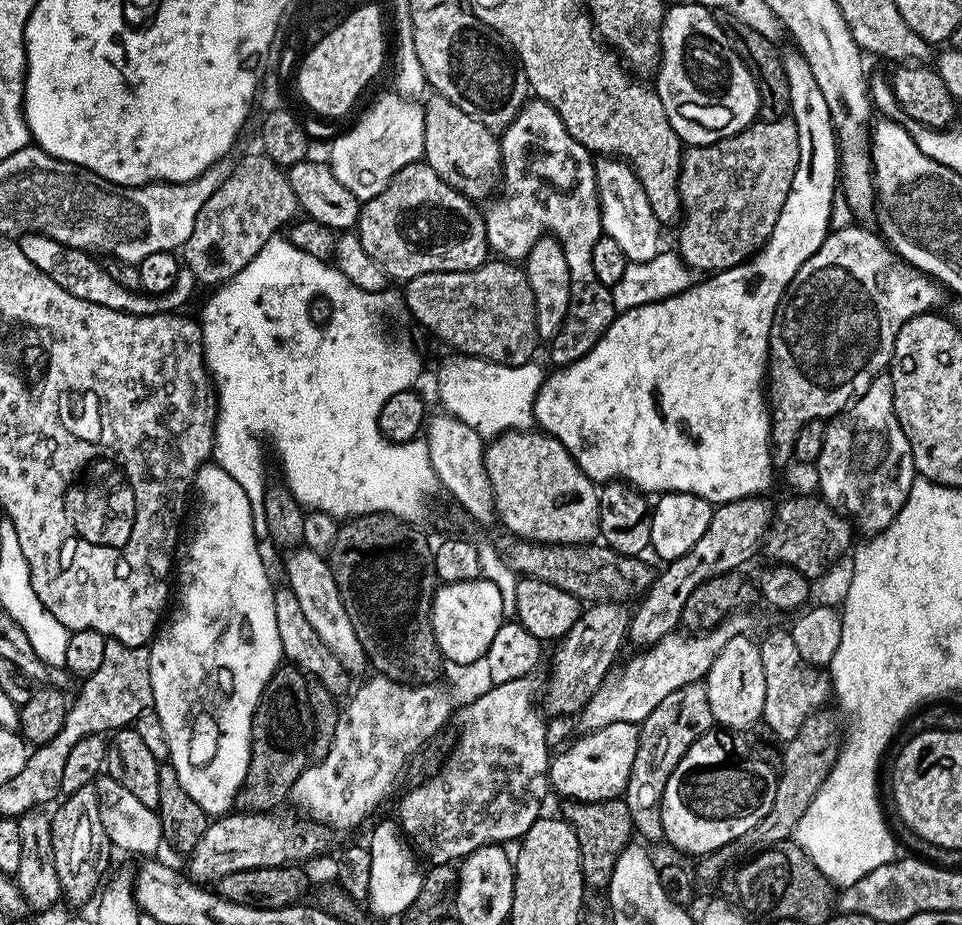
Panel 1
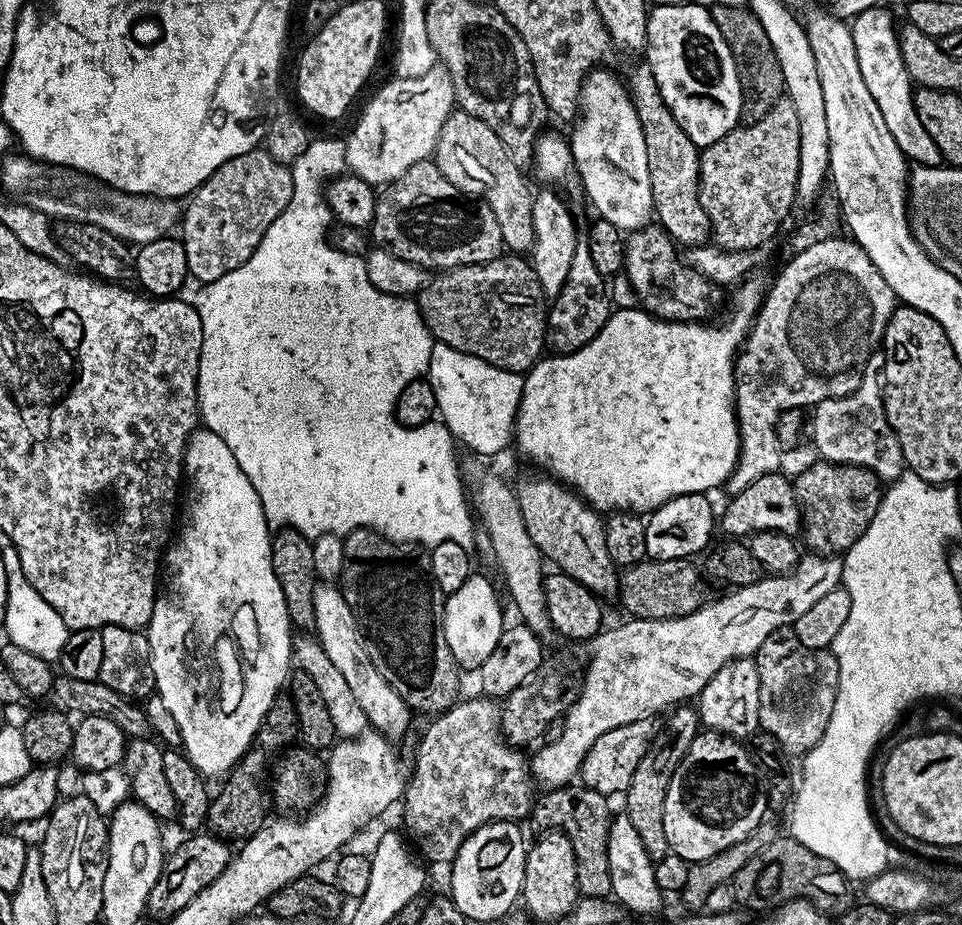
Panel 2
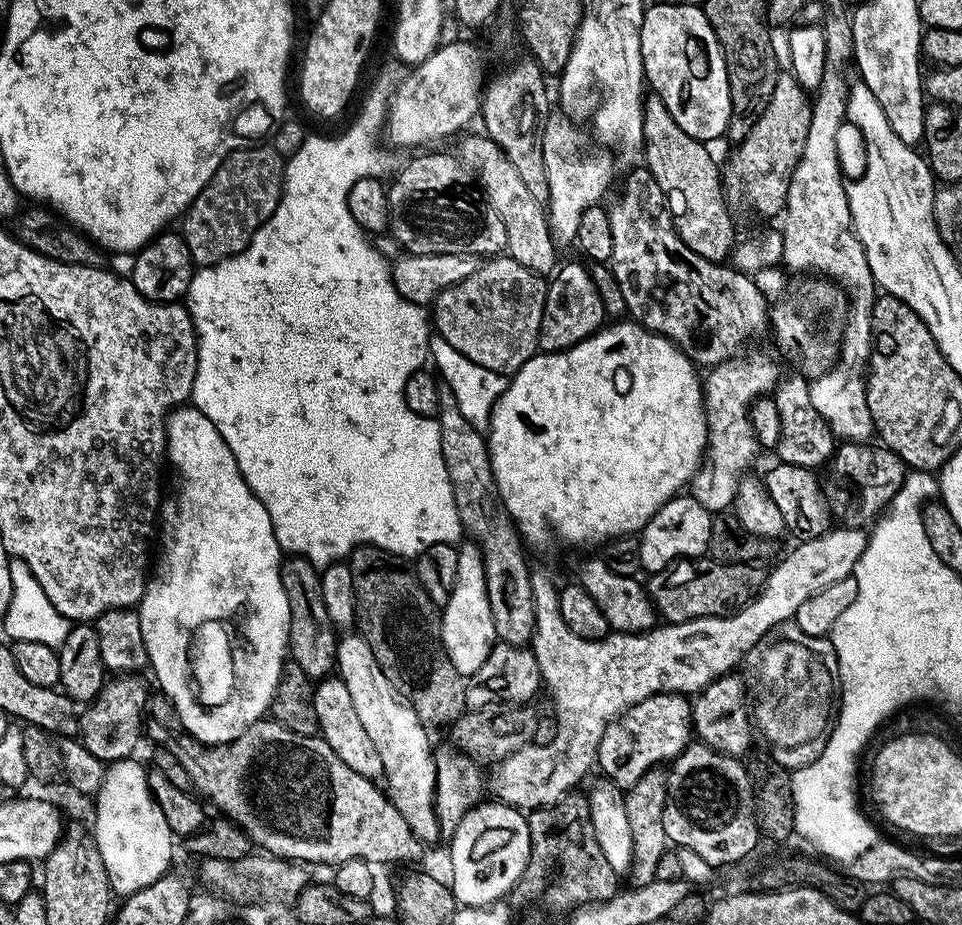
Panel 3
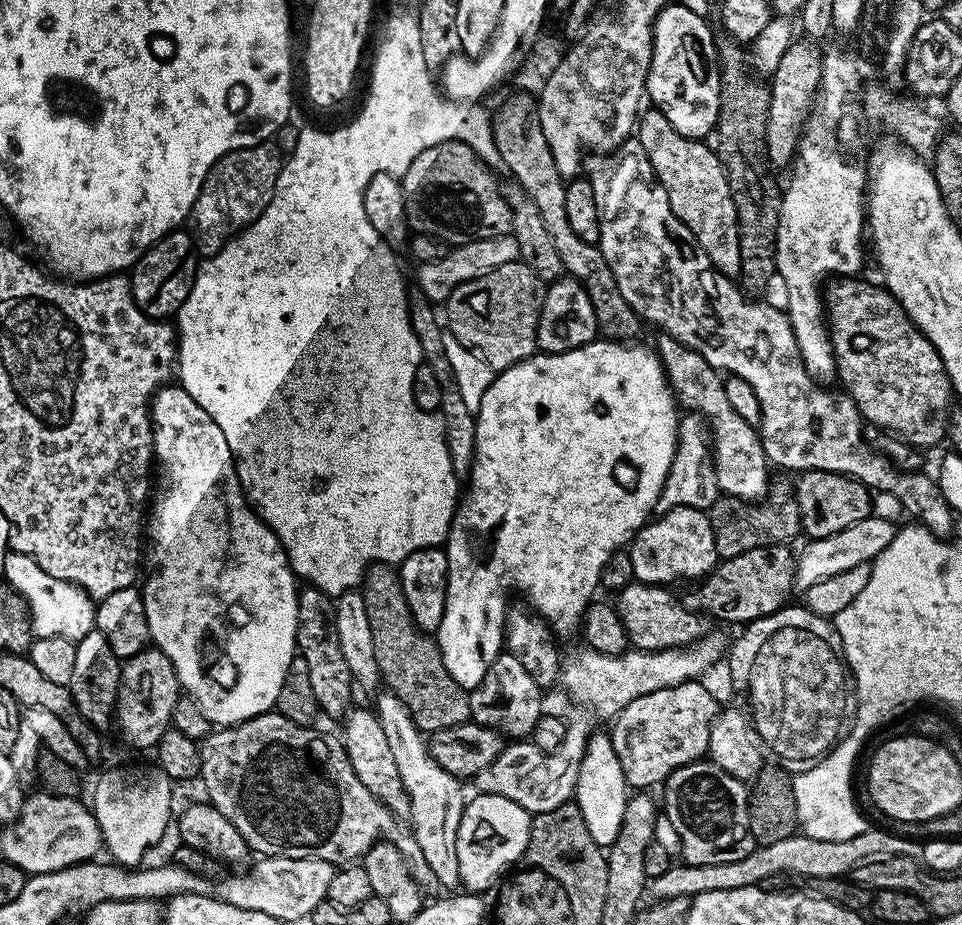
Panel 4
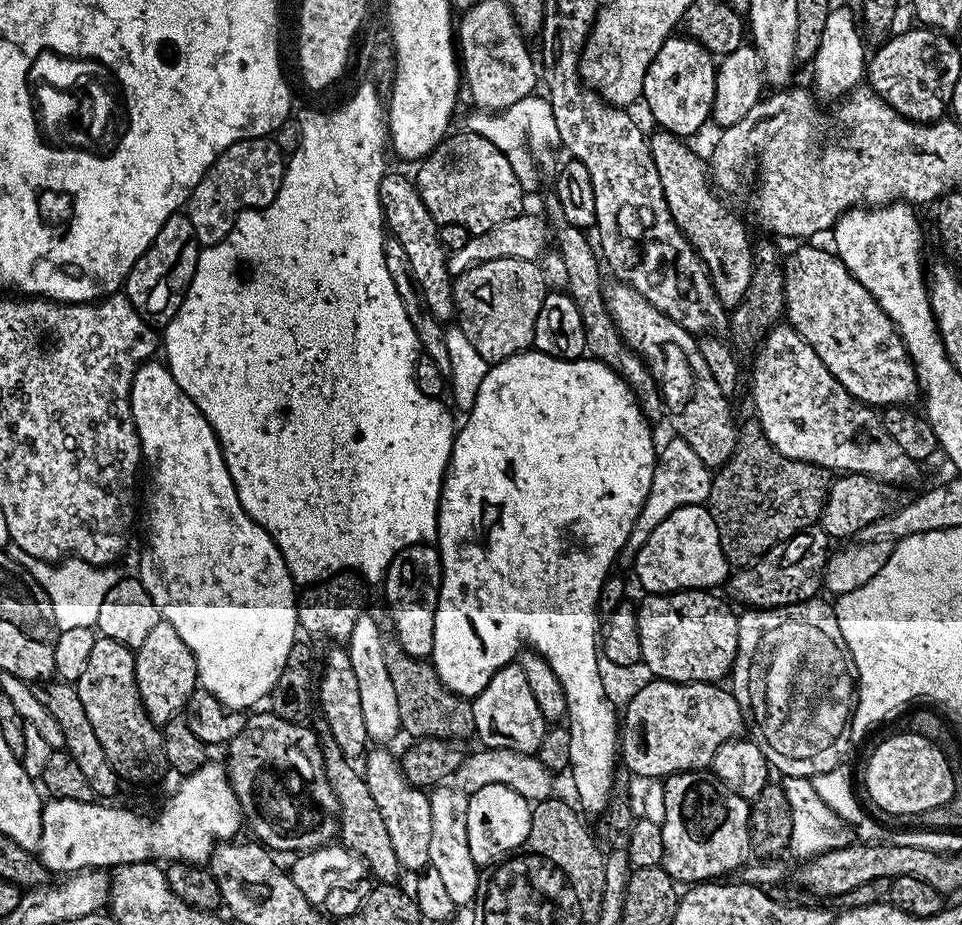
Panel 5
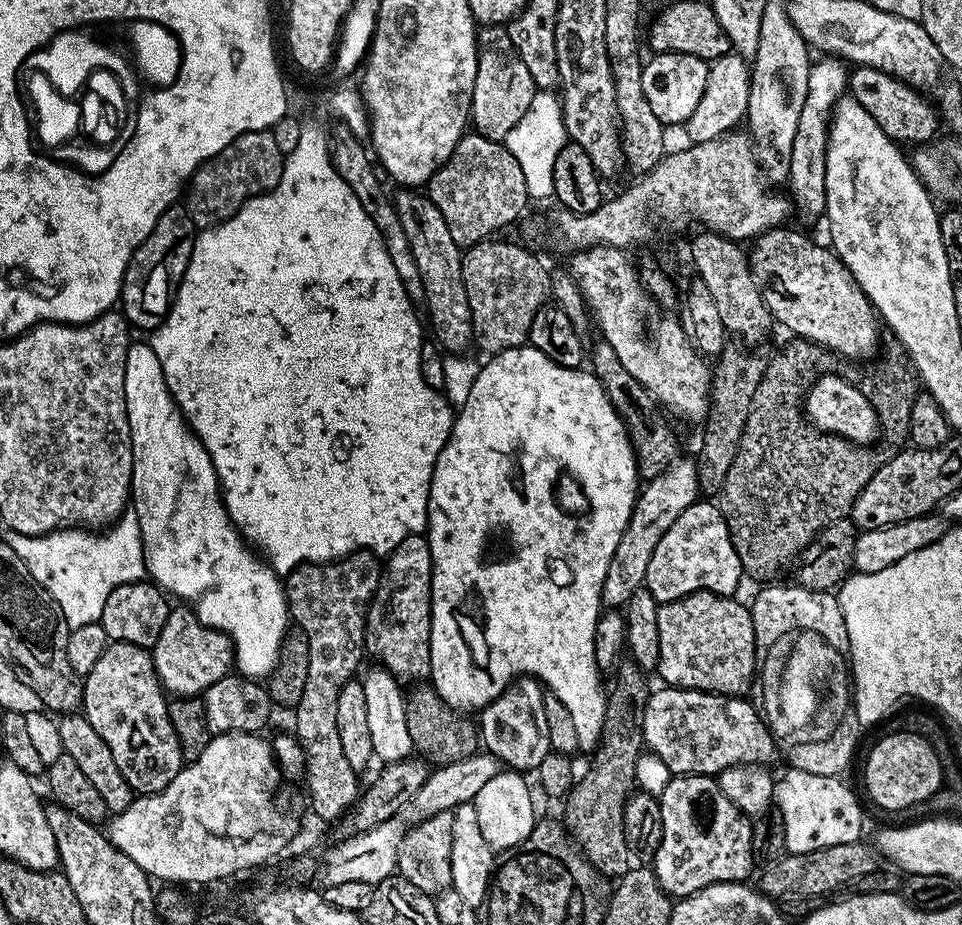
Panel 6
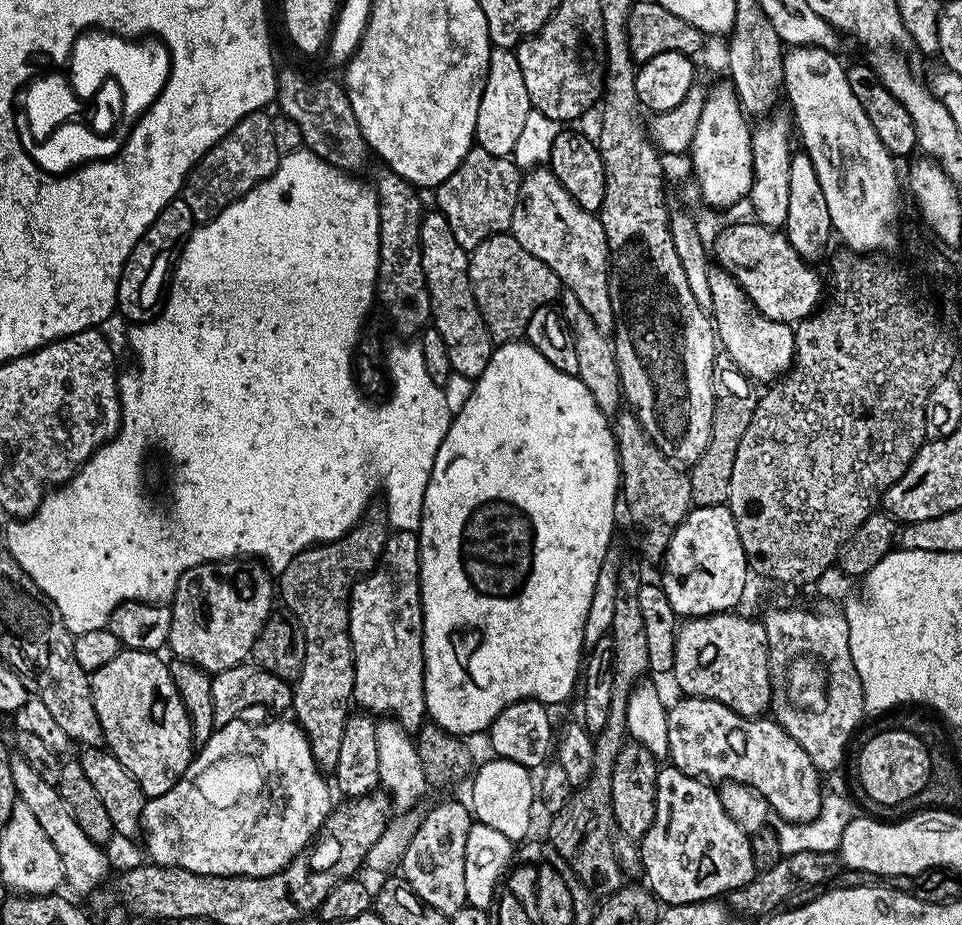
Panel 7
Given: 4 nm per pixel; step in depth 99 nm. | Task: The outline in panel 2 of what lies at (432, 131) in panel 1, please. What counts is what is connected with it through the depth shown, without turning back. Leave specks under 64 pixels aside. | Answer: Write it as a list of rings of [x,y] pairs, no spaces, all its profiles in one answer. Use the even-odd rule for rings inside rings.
[[[455,109],[443,123],[436,143],[434,162],[447,181],[453,182],[460,192],[486,192],[484,202],[490,206],[497,219],[504,245],[511,253],[526,254],[531,251],[535,238],[532,220],[533,191],[529,190],[521,173],[521,165],[514,162],[502,140],[488,124],[462,109]]]

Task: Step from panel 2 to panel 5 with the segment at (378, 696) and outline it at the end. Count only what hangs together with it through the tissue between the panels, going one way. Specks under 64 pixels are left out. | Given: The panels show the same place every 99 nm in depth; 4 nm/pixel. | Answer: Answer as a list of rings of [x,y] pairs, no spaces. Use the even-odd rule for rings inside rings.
[[[440,786],[431,793],[430,812],[432,829],[430,830],[430,866],[438,870],[450,898],[458,906],[468,904],[482,888],[481,869],[470,856],[470,838],[466,836],[466,814],[468,796],[451,786]],[[480,888],[480,889],[479,889]]]

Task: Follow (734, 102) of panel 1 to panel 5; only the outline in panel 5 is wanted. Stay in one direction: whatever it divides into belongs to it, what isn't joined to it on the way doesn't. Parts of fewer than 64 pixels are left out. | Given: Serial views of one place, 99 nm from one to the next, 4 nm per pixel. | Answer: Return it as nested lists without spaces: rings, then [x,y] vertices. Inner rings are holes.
[[[684,34],[669,38],[654,58],[645,76],[643,103],[648,103],[652,116],[665,132],[689,138],[704,123],[709,123],[715,102],[715,76],[717,61],[697,40]]]

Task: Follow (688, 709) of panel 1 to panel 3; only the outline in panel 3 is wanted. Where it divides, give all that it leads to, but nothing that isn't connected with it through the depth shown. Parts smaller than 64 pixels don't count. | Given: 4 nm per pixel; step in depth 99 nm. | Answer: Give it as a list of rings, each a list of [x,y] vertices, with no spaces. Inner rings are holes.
[[[657,766],[646,770],[634,786],[624,792],[626,802],[626,819],[630,825],[630,842],[632,843],[632,864],[627,870],[627,882],[633,888],[641,888],[656,879],[658,861],[662,854],[669,851],[670,841],[666,834],[666,798],[668,797],[668,772]]]

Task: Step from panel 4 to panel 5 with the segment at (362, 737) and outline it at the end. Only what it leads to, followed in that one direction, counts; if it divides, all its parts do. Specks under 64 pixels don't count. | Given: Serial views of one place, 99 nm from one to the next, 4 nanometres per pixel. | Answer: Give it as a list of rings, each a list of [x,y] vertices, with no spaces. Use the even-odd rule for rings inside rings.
[[[376,746],[363,757],[362,775],[374,802],[378,802],[378,810],[382,814],[382,822],[386,822],[386,830],[390,834],[390,844],[398,854],[401,869],[419,873],[429,867],[430,830],[432,814],[430,812],[431,795],[423,788],[416,788],[404,777],[400,769],[399,759],[388,753],[384,746]]]

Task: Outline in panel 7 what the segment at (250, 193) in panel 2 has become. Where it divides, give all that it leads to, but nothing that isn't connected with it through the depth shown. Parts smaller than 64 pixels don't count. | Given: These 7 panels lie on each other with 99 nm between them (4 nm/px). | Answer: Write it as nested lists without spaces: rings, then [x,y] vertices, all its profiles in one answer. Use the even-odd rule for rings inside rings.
[[[267,111],[252,112],[235,124],[184,179],[182,198],[198,222],[207,222],[235,200],[241,200],[254,186],[274,174],[282,153],[274,146],[272,116]]]

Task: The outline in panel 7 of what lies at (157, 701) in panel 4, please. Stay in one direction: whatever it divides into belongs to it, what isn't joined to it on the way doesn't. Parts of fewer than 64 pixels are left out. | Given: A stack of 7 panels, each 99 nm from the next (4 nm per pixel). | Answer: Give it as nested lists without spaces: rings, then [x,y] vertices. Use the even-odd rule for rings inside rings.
[[[233,558],[188,568],[178,578],[176,592],[170,601],[172,621],[167,651],[172,651],[171,655],[175,659],[197,664],[201,670],[209,674],[230,670],[245,663],[252,655],[252,647],[262,626],[268,621],[269,616],[273,615],[272,596],[274,600],[274,576],[263,563],[253,562],[248,558]],[[200,612],[208,616],[204,620],[204,628],[200,628]]]

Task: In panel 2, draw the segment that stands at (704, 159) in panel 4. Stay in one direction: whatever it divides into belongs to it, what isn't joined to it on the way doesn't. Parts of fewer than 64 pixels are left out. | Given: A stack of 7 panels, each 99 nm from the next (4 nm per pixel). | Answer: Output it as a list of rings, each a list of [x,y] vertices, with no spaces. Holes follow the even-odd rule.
[[[640,62],[626,76],[626,87],[636,104],[636,113],[642,122],[642,134],[646,134],[652,207],[655,219],[660,219],[659,227],[677,245],[707,245],[712,234],[712,223],[710,218],[706,218],[706,210],[702,210],[700,201],[700,152],[696,143],[684,133],[670,106],[666,106],[662,90],[658,90],[658,82],[654,82],[654,74],[646,62]]]

